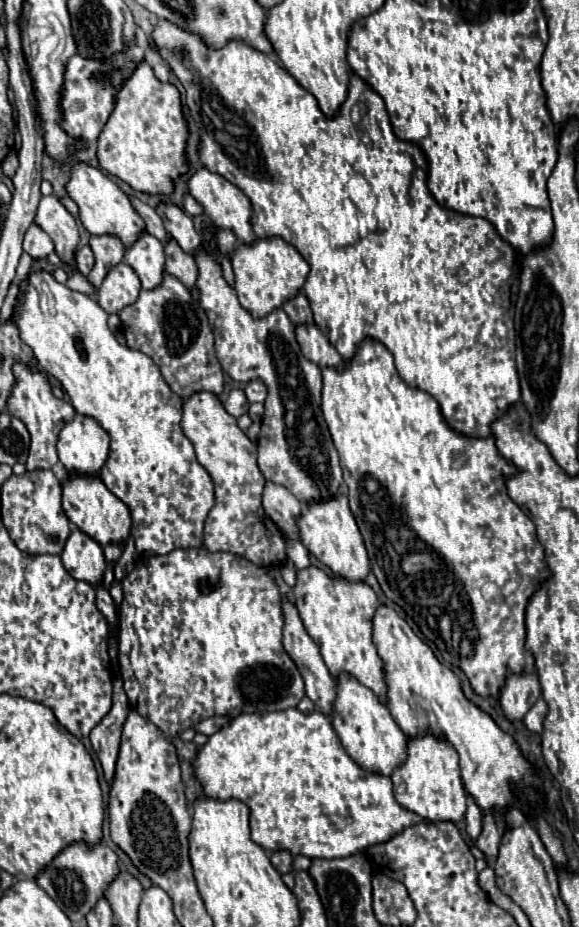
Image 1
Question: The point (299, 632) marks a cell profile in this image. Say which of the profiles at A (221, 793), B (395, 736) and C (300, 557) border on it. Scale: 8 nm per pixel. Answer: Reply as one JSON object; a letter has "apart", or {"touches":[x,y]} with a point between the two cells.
{"A":{"touches":[323,713]},"B":{"touches":[335,697]},"C":"apart"}

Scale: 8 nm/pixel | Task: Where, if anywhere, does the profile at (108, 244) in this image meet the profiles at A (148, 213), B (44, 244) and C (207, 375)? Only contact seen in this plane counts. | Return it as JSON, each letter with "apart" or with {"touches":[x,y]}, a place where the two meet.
{"A":"apart","B":"apart","C":"apart"}

